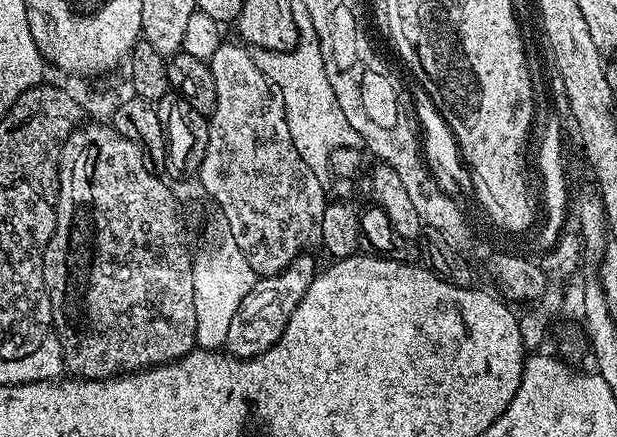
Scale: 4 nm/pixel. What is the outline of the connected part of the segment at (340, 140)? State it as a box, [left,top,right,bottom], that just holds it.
[277,37,363,175]

